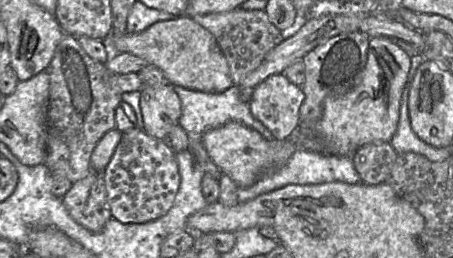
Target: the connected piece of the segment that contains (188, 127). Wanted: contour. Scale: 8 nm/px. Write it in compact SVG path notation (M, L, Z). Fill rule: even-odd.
M232 85L222 93L204 93L192 91L180 86L174 86L175 93L181 101L182 114L179 125L189 135L190 133L203 136L206 132L220 127L228 122L237 122L258 131L266 140L275 139L272 133L250 112L249 104L243 102L240 95L240 89Z

